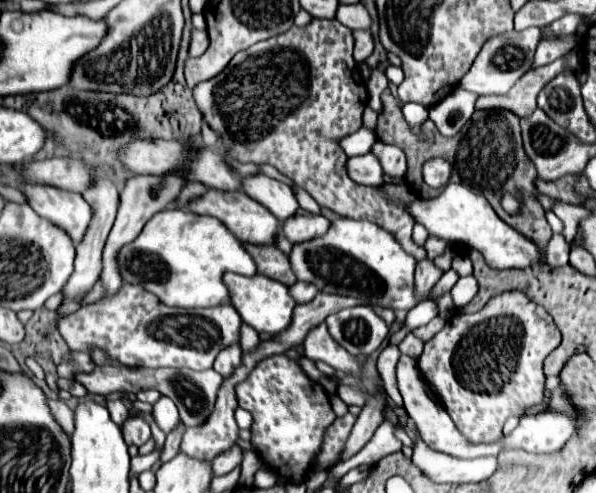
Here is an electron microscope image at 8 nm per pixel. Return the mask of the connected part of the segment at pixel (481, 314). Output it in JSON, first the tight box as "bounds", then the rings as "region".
{"bounds":[418,290,560,444],"region":[[[510,290],[496,294],[488,304],[474,312],[454,316],[442,332],[438,332],[430,342],[426,342],[422,356],[418,358],[418,368],[424,380],[436,386],[442,396],[442,406],[454,420],[456,428],[474,444],[496,442],[502,436],[502,426],[508,416],[524,416],[524,410],[536,406],[544,400],[544,358],[558,348],[560,332],[552,316],[538,304],[534,304],[524,292]]]}

